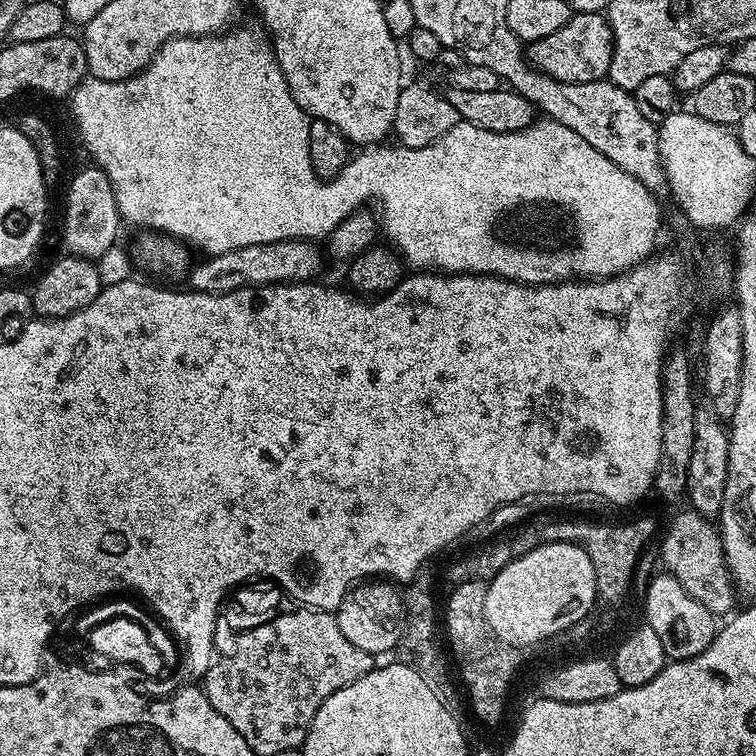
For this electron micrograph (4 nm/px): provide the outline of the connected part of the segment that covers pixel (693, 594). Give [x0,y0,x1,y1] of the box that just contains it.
[660,510,738,617]

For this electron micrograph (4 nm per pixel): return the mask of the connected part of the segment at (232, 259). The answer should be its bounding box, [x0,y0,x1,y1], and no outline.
[187,240,326,294]

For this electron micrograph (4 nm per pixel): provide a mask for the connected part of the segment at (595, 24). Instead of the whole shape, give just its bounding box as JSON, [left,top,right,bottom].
[526,12,612,82]

